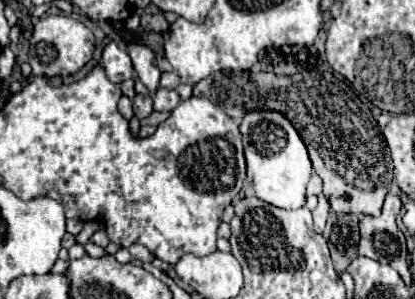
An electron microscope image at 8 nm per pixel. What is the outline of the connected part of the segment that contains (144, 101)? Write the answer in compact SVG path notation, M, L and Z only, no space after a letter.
M136 95L134 97L134 115L138 119L146 119L150 113L152 113L152 97Z

